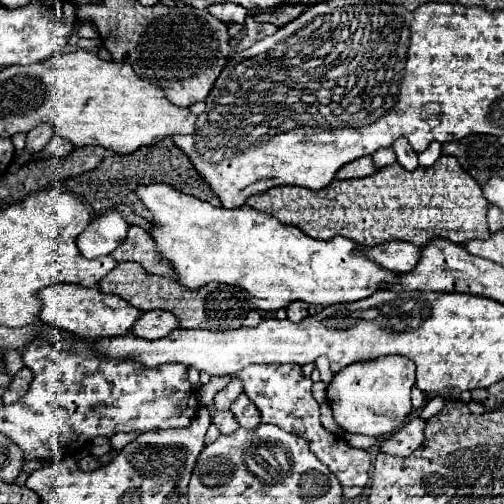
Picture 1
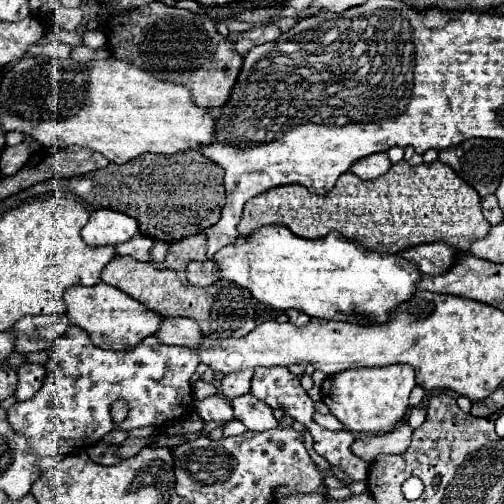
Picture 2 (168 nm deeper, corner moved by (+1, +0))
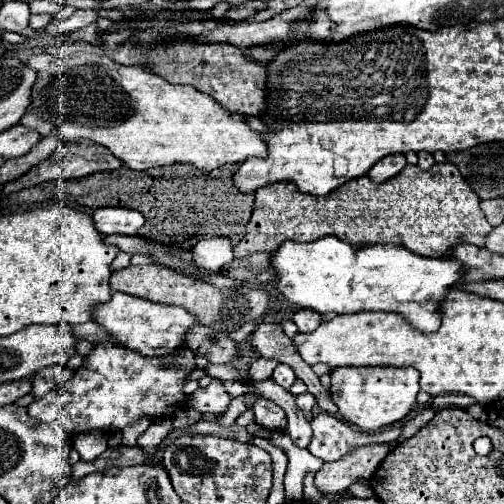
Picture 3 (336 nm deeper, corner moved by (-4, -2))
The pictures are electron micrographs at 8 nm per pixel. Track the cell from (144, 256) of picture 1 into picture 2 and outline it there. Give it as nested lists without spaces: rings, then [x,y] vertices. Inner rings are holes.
[[[188,261],[188,267],[186,267],[186,277],[188,277],[188,283],[190,285],[212,285],[216,281],[214,277],[214,271],[216,271],[216,263],[214,261]]]

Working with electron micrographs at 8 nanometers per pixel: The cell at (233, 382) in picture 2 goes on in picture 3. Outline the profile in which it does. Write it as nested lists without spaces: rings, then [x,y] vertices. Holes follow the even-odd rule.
[[[257,359],[251,363],[251,369],[249,369],[249,377],[253,381],[261,381],[261,379],[269,379],[273,369],[279,365],[279,361],[275,359]]]

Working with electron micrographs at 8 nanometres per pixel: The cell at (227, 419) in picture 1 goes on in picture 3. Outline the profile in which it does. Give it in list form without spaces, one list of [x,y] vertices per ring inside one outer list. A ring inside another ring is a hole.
[[[213,381],[205,389],[197,389],[193,395],[189,395],[187,405],[201,411],[201,413],[225,413],[231,403],[229,393],[225,391],[221,381]]]

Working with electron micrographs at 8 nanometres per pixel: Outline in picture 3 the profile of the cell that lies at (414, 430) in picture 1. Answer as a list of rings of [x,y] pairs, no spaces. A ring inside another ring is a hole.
[[[391,445],[359,447],[357,451],[349,451],[349,455],[333,463],[323,463],[315,475],[315,485],[327,495],[341,493],[357,479],[369,479],[391,449]]]

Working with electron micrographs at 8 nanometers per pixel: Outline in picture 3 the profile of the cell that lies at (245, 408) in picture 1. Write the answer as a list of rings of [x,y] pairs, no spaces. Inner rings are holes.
[[[257,399],[253,403],[255,411],[255,423],[267,427],[267,429],[285,429],[287,427],[287,415],[281,407],[277,407],[273,401]]]

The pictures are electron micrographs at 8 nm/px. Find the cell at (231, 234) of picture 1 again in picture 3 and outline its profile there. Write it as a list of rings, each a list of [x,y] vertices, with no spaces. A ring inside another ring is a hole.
[[[321,237],[311,243],[287,241],[273,255],[277,289],[297,307],[317,313],[399,313],[421,331],[437,331],[441,325],[439,307],[449,289],[461,281],[461,263],[455,259],[425,259],[403,245],[351,247],[337,237]]]

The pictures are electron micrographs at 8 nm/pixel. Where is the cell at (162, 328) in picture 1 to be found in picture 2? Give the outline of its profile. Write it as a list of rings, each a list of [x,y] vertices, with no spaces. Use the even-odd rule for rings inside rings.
[[[162,319],[156,337],[166,345],[200,345],[202,331],[194,319]]]

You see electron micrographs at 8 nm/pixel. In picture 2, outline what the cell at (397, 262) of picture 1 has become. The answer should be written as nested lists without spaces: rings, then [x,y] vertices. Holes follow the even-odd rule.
[[[428,243],[428,245],[408,247],[400,255],[406,261],[414,263],[422,273],[440,275],[440,273],[446,273],[446,269],[450,269],[450,265],[454,261],[454,253],[456,253],[456,249],[452,249],[450,245]]]

